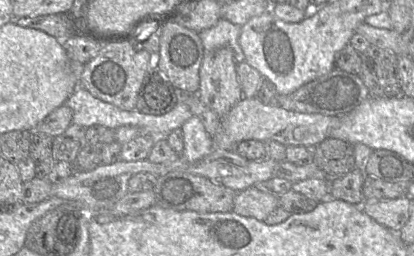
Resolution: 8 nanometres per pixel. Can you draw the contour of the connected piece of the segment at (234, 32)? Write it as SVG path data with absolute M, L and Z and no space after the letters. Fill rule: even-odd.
M220 18L211 28L199 32L205 52L214 51L223 46L230 46L236 55L236 62L244 60L244 53L239 44L241 26Z

